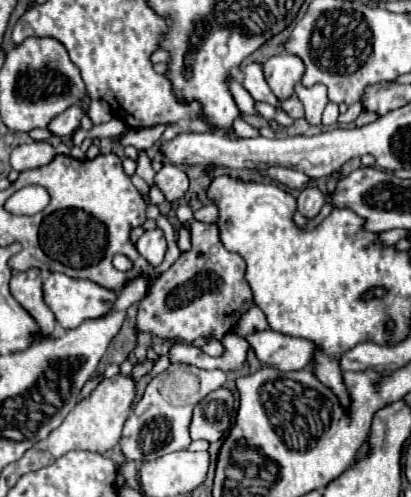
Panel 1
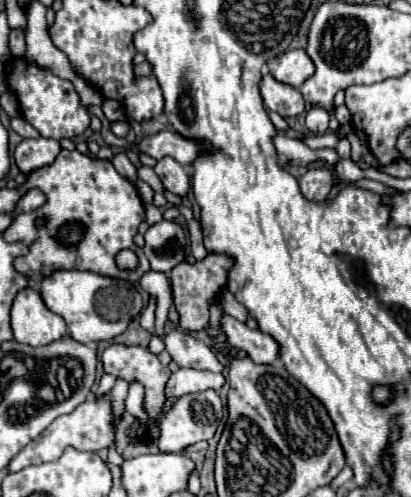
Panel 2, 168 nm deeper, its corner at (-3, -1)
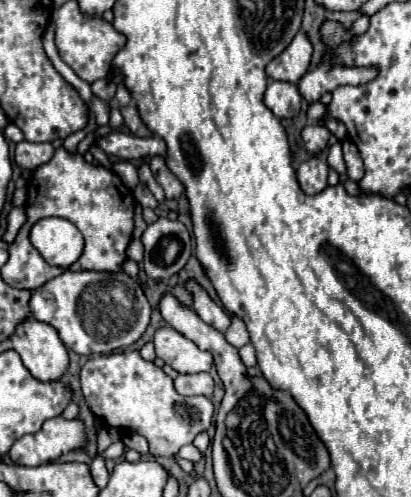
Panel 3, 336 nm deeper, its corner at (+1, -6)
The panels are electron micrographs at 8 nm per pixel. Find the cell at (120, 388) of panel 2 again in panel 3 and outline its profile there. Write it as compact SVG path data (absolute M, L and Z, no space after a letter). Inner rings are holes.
M115 428L101 430L101 432L99 432L99 438L97 438L97 454L103 454L103 450L105 450L109 444L113 444L115 440L119 440L119 438L121 438L121 434L119 434L119 430L115 430Z

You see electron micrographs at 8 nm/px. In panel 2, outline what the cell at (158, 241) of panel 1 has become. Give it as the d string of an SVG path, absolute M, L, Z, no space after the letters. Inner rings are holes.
M159 221L145 233L145 255L153 271L169 273L185 259L187 231L171 221Z

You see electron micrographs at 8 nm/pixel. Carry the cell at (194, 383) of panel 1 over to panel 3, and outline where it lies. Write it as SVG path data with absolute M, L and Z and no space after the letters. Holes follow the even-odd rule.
M183 374L177 376L175 388L183 396L213 396L213 378L209 374Z

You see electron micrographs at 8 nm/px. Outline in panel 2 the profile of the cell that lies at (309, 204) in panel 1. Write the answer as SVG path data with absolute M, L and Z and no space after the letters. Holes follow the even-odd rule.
M309 169L305 175L299 177L299 187L303 197L317 203L327 199L331 185L333 185L333 177L327 169Z

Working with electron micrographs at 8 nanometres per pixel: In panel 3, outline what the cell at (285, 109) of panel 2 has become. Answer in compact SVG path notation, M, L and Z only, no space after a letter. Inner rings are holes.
M273 80L265 92L267 108L279 118L295 118L301 110L301 94L295 84Z

